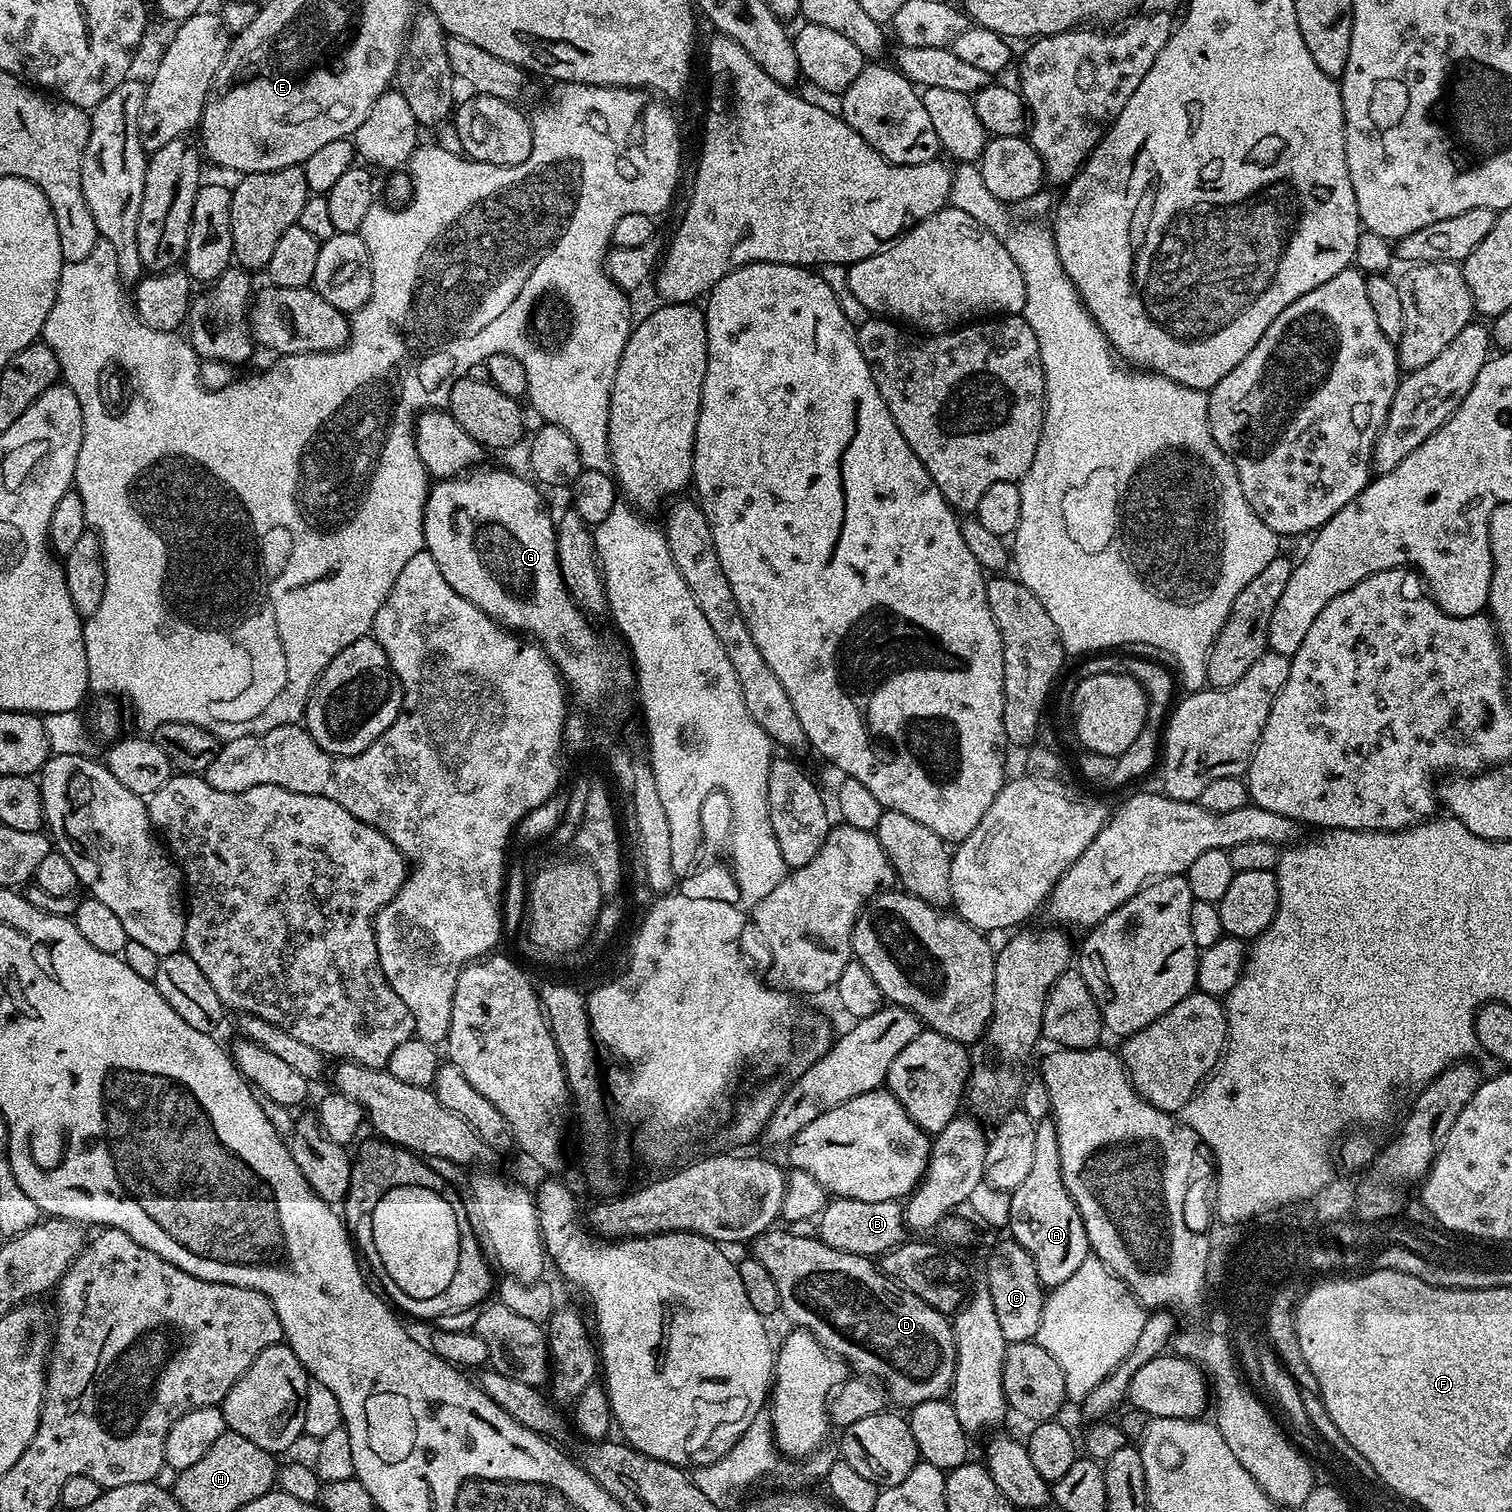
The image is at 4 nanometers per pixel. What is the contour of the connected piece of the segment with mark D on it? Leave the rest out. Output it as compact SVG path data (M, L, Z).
M769 1230L751 1241L750 1249L752 1248L752 1252L750 1252L750 1256L751 1259L762 1262L762 1266L766 1266L766 1270L770 1270L770 1278L774 1278L774 1286L778 1286L778 1298L780 1299L779 1311L784 1313L784 1319L789 1325L806 1331L814 1339L819 1340L827 1352L832 1353L833 1356L840 1357L853 1373L879 1382L887 1393L887 1399L892 1404L893 1402L896 1404L905 1404L905 1409L911 1410L915 1404L930 1402L931 1400L943 1400L951 1393L952 1379L954 1378L954 1370L956 1369L956 1343L954 1342L954 1334L952 1333L952 1321L945 1313L934 1310L934 1306L922 1302L922 1298L918 1298L918 1294L914 1294L910 1289L890 1279L867 1256L834 1250L830 1246L823 1244L815 1235L800 1236L797 1232L791 1230L785 1230L785 1232L776 1231Z

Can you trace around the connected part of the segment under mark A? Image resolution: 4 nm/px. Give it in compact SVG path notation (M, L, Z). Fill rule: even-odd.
M1051 1119L1040 1120L1034 1134L1034 1163L1030 1174L1009 1195L1009 1222L1007 1231L1034 1258L1038 1278L1045 1289L1051 1290L1066 1282L1082 1262L1089 1259L1090 1249L1086 1238L1086 1226L1078 1214L1078 1206L1070 1198L1062 1182L1062 1170L1058 1158L1056 1126Z

